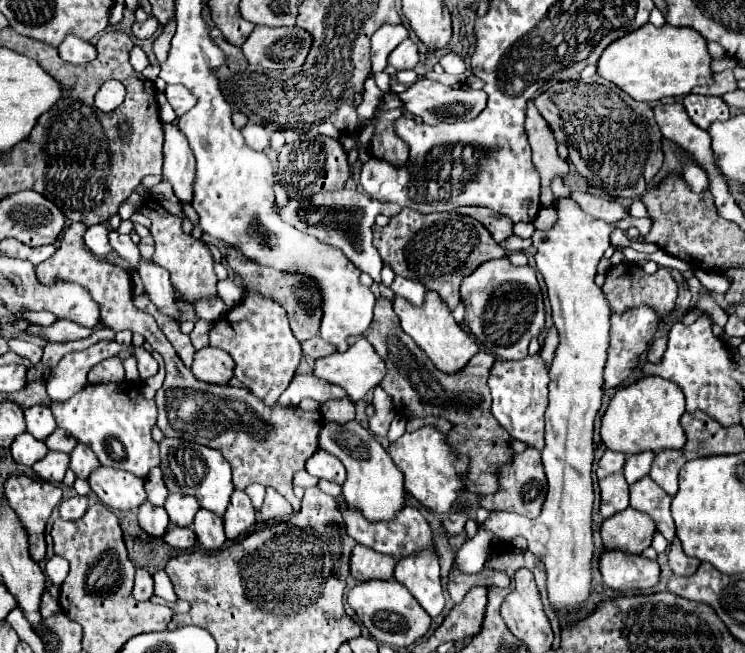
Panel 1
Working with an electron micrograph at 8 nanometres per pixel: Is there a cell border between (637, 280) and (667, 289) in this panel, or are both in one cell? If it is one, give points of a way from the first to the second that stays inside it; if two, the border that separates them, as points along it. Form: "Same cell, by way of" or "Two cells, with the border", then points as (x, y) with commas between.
Same cell, by way of (652, 283)

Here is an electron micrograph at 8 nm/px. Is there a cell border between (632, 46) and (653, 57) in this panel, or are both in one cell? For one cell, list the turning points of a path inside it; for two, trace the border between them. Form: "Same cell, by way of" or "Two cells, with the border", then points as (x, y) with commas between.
Same cell, by way of (633, 52)

